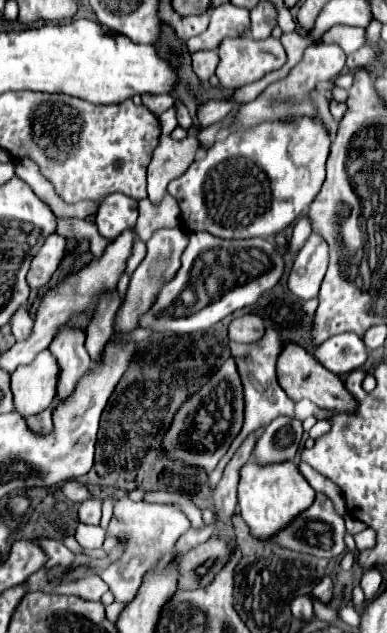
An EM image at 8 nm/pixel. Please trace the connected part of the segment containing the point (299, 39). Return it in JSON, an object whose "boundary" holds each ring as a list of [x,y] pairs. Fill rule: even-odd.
{"boundary":[[[282,34],[280,38],[282,46],[286,48],[286,54],[288,54],[288,60],[286,60],[286,68],[292,68],[304,54],[306,46],[312,44],[312,38],[310,36],[304,36],[304,34]]]}

